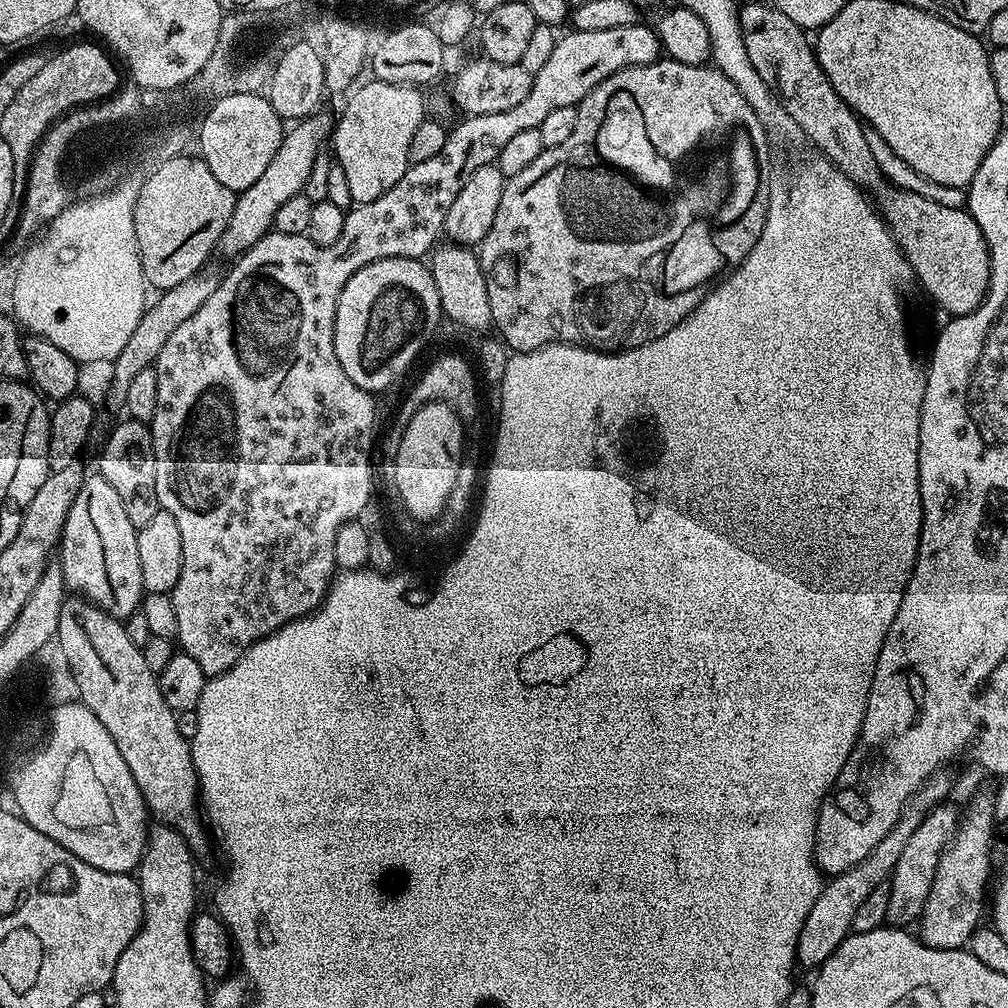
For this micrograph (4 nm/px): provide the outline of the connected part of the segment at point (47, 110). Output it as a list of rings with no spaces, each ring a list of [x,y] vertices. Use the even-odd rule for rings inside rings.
[[[99,43],[96,44],[72,44],[62,49],[57,56],[49,55],[37,67],[37,74],[31,78],[23,92],[16,96],[16,100],[24,100],[24,132],[20,132],[20,140],[16,140],[12,177],[20,176],[20,180],[28,183],[28,168],[32,164],[32,157],[27,153],[28,140],[32,140],[36,132],[43,136],[65,112],[99,102],[121,87],[122,79],[112,65],[113,57]]]

